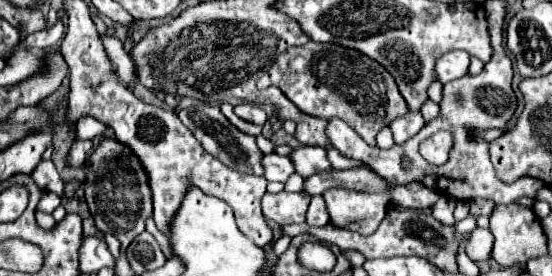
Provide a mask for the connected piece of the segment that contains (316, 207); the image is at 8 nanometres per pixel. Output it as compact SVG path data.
M314 196L310 202L310 212L308 212L308 220L310 226L326 226L330 222L330 216L326 212L326 204L322 196Z

